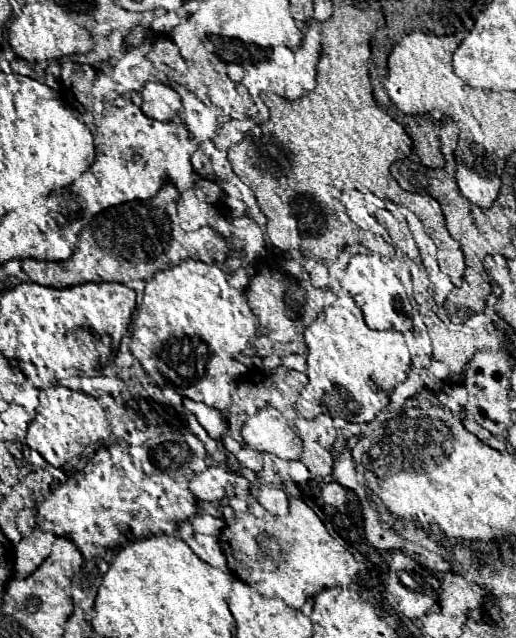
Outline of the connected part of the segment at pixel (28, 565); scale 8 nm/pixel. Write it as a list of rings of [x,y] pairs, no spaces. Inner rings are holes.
[[[36,528],[30,536],[22,538],[16,546],[16,578],[26,578],[36,566],[50,556],[50,548],[56,536]]]

